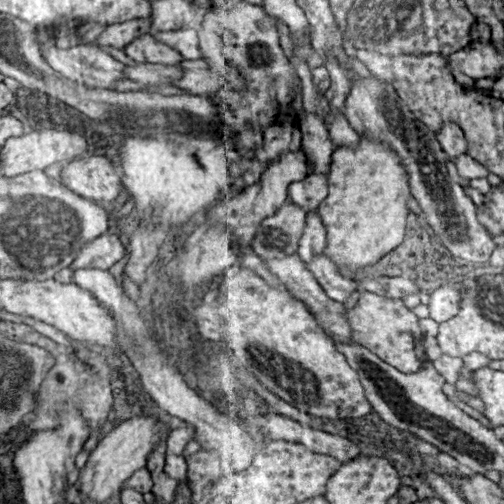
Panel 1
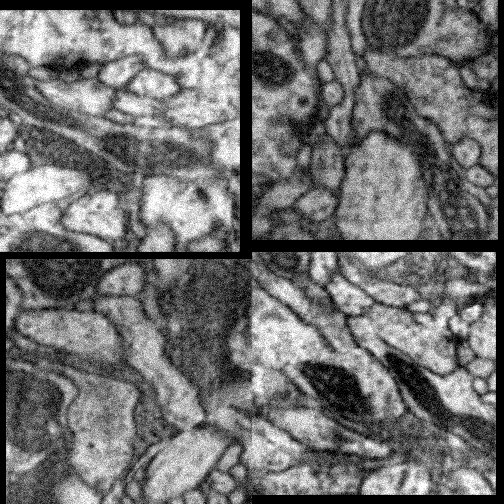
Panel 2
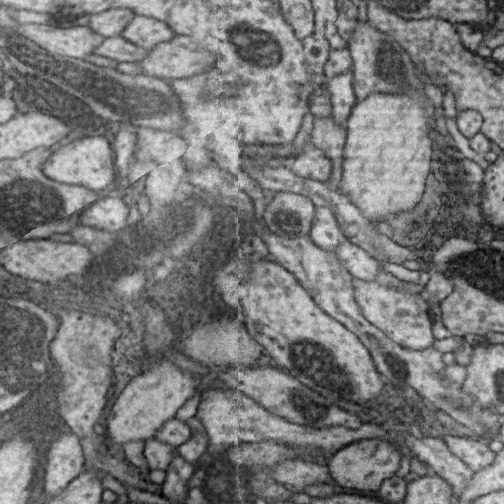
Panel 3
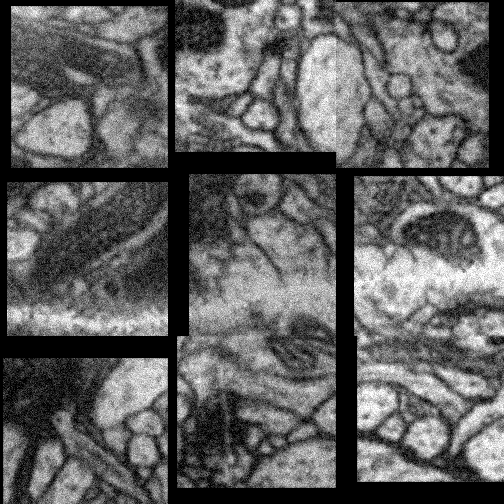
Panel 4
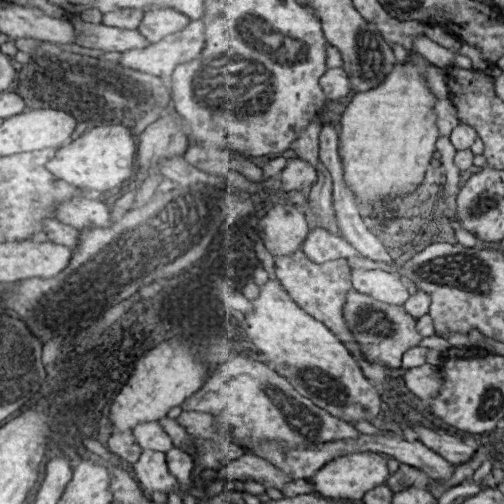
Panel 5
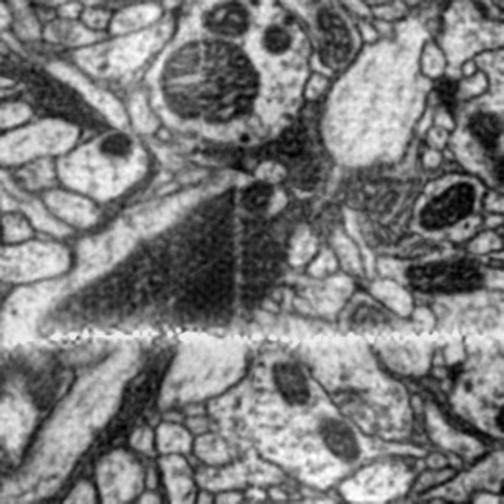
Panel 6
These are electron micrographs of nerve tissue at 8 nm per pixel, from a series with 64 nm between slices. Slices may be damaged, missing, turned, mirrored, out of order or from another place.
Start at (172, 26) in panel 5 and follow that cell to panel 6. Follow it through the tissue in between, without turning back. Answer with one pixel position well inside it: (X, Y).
(125, 20)

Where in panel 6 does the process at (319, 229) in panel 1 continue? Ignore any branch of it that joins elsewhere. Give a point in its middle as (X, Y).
(326, 264)

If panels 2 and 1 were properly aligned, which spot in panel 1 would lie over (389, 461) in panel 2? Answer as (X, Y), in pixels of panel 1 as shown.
(354, 461)

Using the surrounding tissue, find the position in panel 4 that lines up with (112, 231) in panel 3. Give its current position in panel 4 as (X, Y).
(66, 218)

